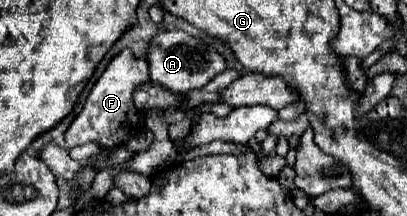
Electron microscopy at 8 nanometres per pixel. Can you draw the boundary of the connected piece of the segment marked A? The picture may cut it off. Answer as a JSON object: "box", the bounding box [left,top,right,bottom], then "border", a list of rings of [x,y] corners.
{"box":[148,30,226,94],"border":[[[182,30],[160,32],[158,36],[154,36],[148,48],[148,62],[154,84],[160,84],[172,92],[182,92],[182,94],[194,88],[204,88],[216,74],[226,70],[226,60],[210,44]]]}

